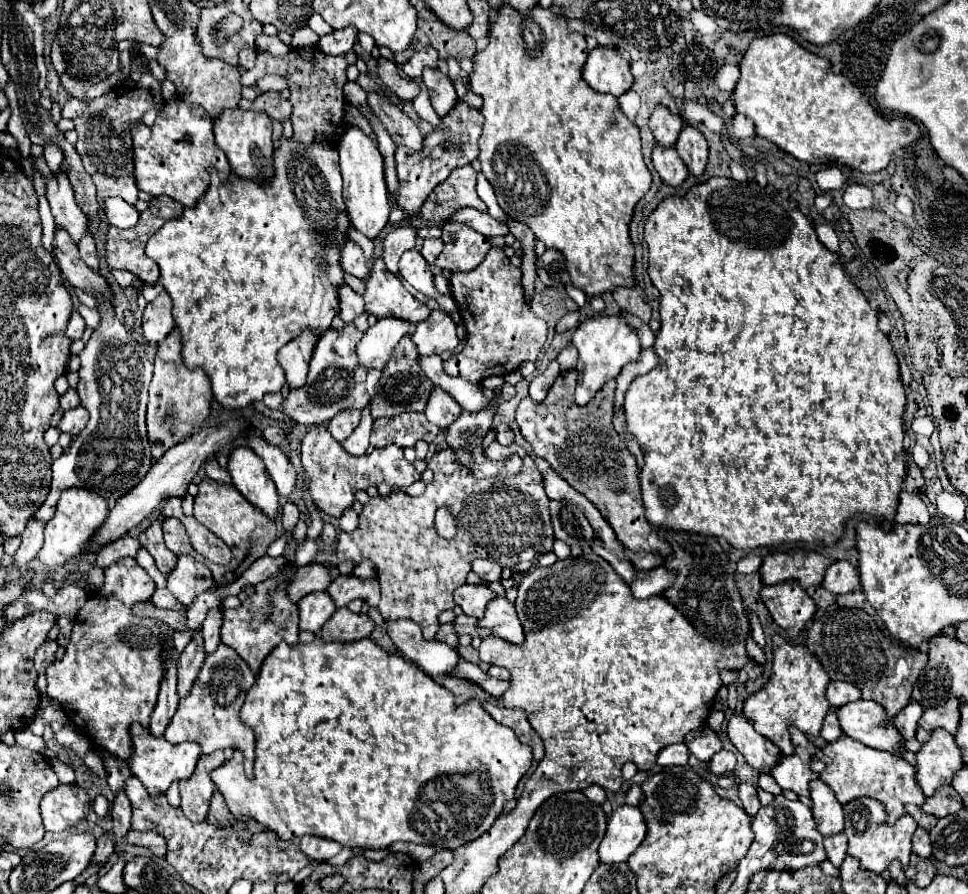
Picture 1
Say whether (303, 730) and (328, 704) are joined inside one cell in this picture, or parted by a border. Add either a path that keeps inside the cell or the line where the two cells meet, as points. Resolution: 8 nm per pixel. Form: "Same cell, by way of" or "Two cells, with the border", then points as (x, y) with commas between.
Same cell, by way of (308, 710)

